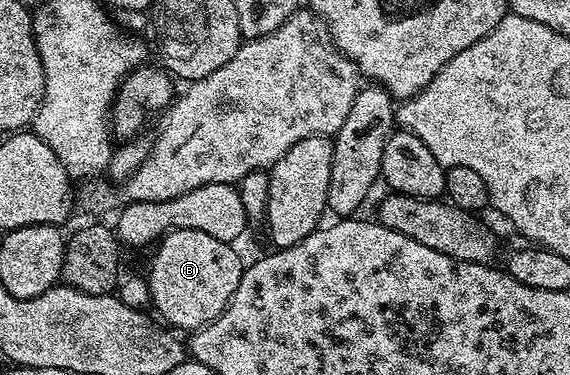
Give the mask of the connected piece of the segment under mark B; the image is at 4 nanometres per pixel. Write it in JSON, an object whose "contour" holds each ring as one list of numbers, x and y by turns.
{"contour":[[198,229,170,230,159,240,146,278,155,314,164,318,169,328,191,333,210,325,223,313,246,266,234,248,232,243,223,243]]}

